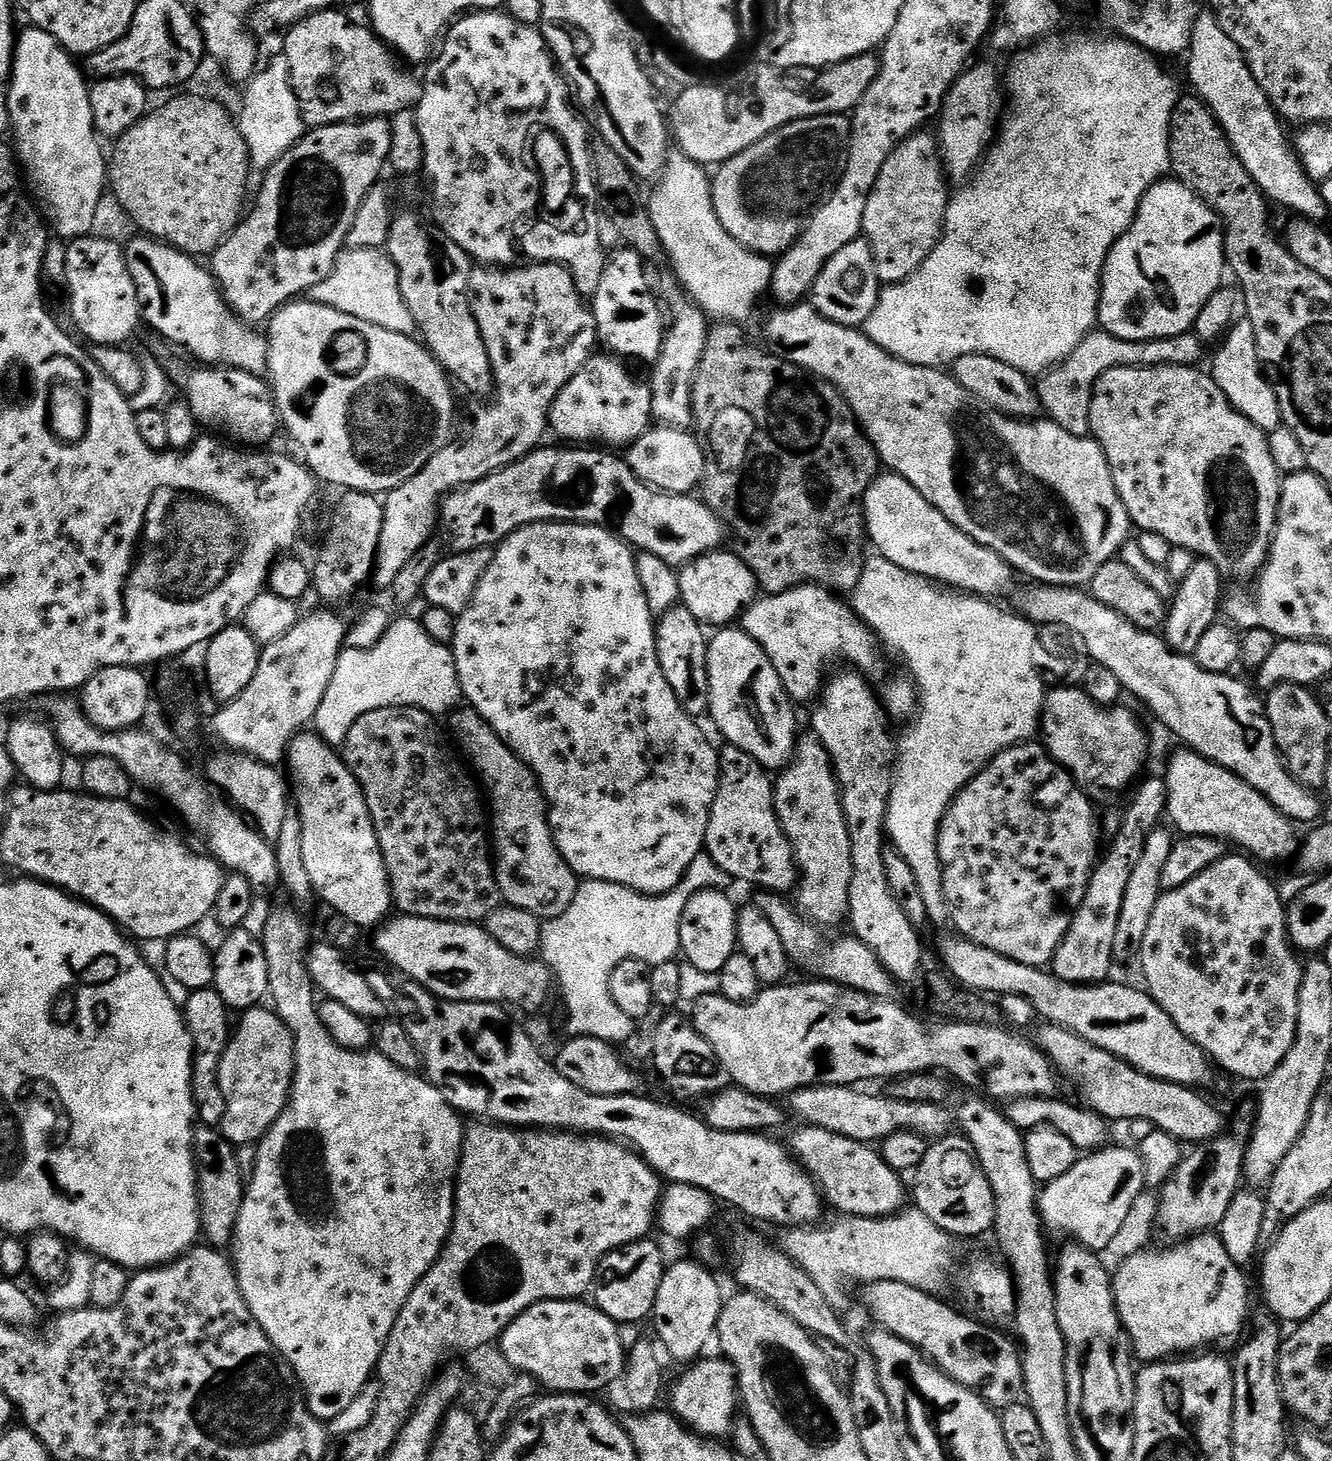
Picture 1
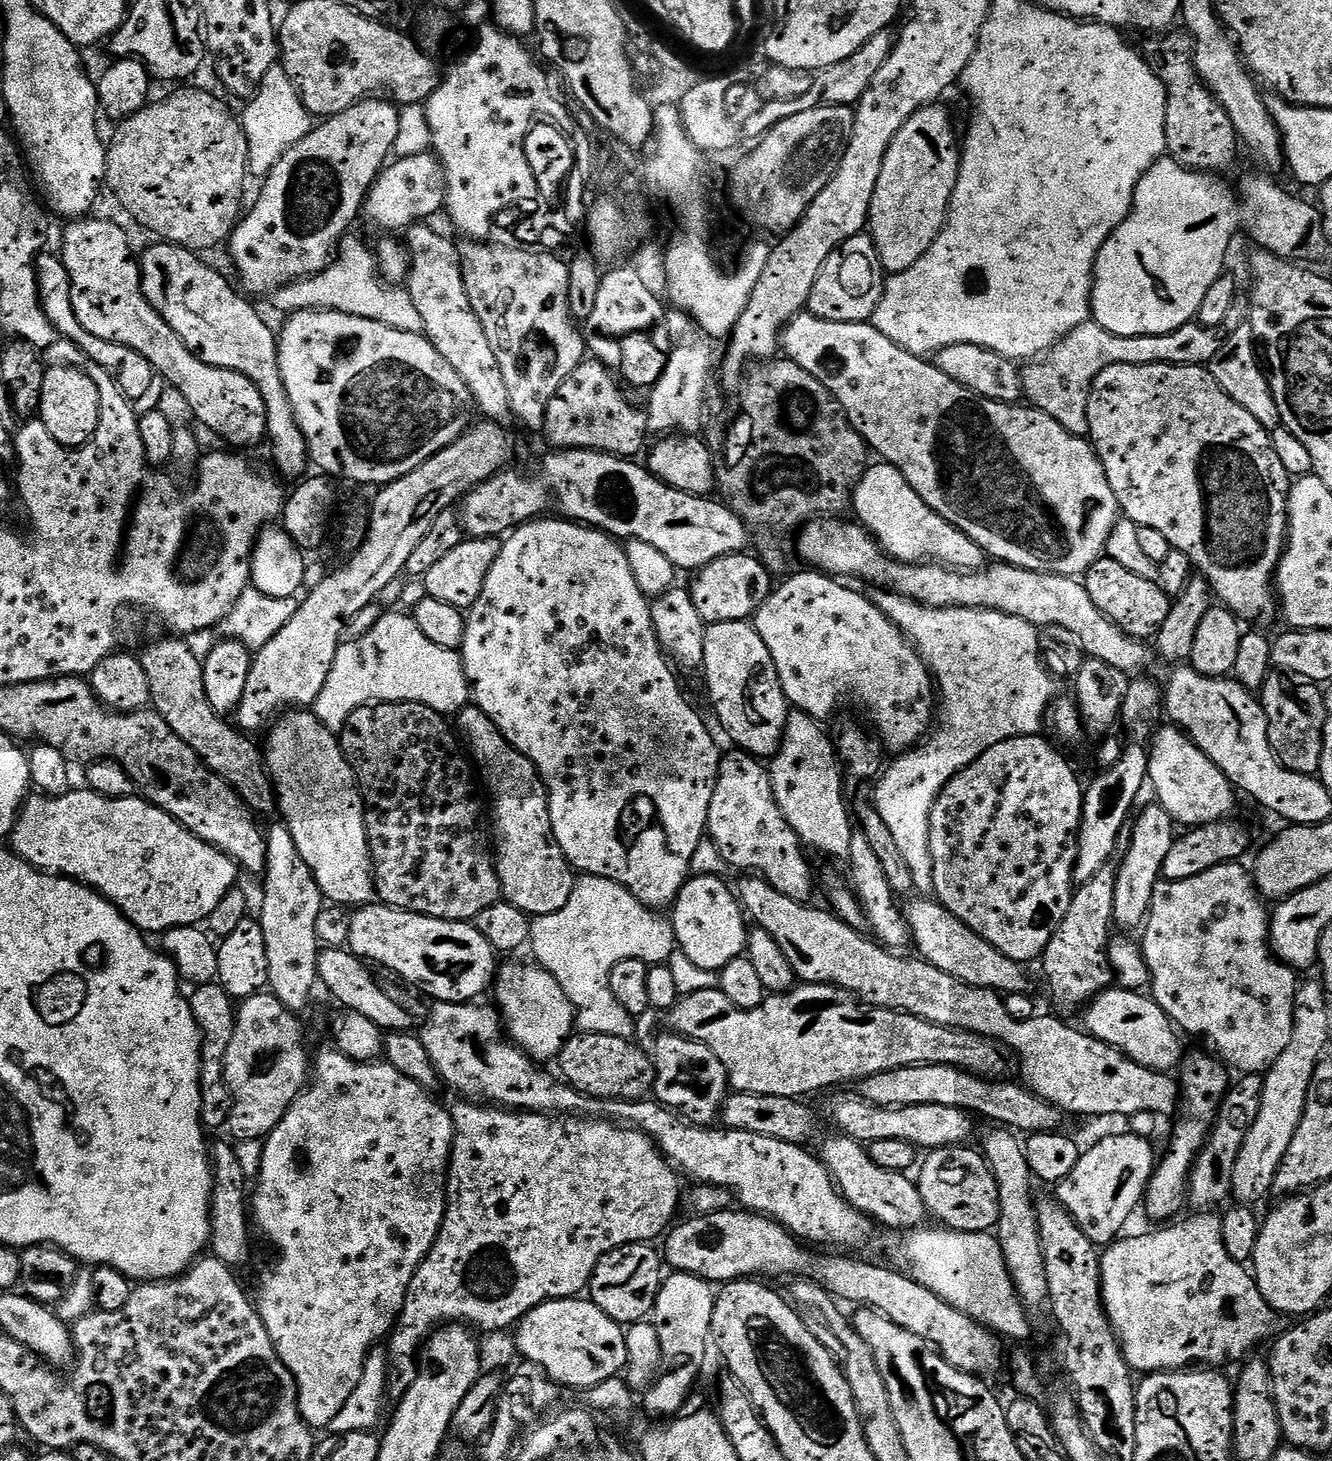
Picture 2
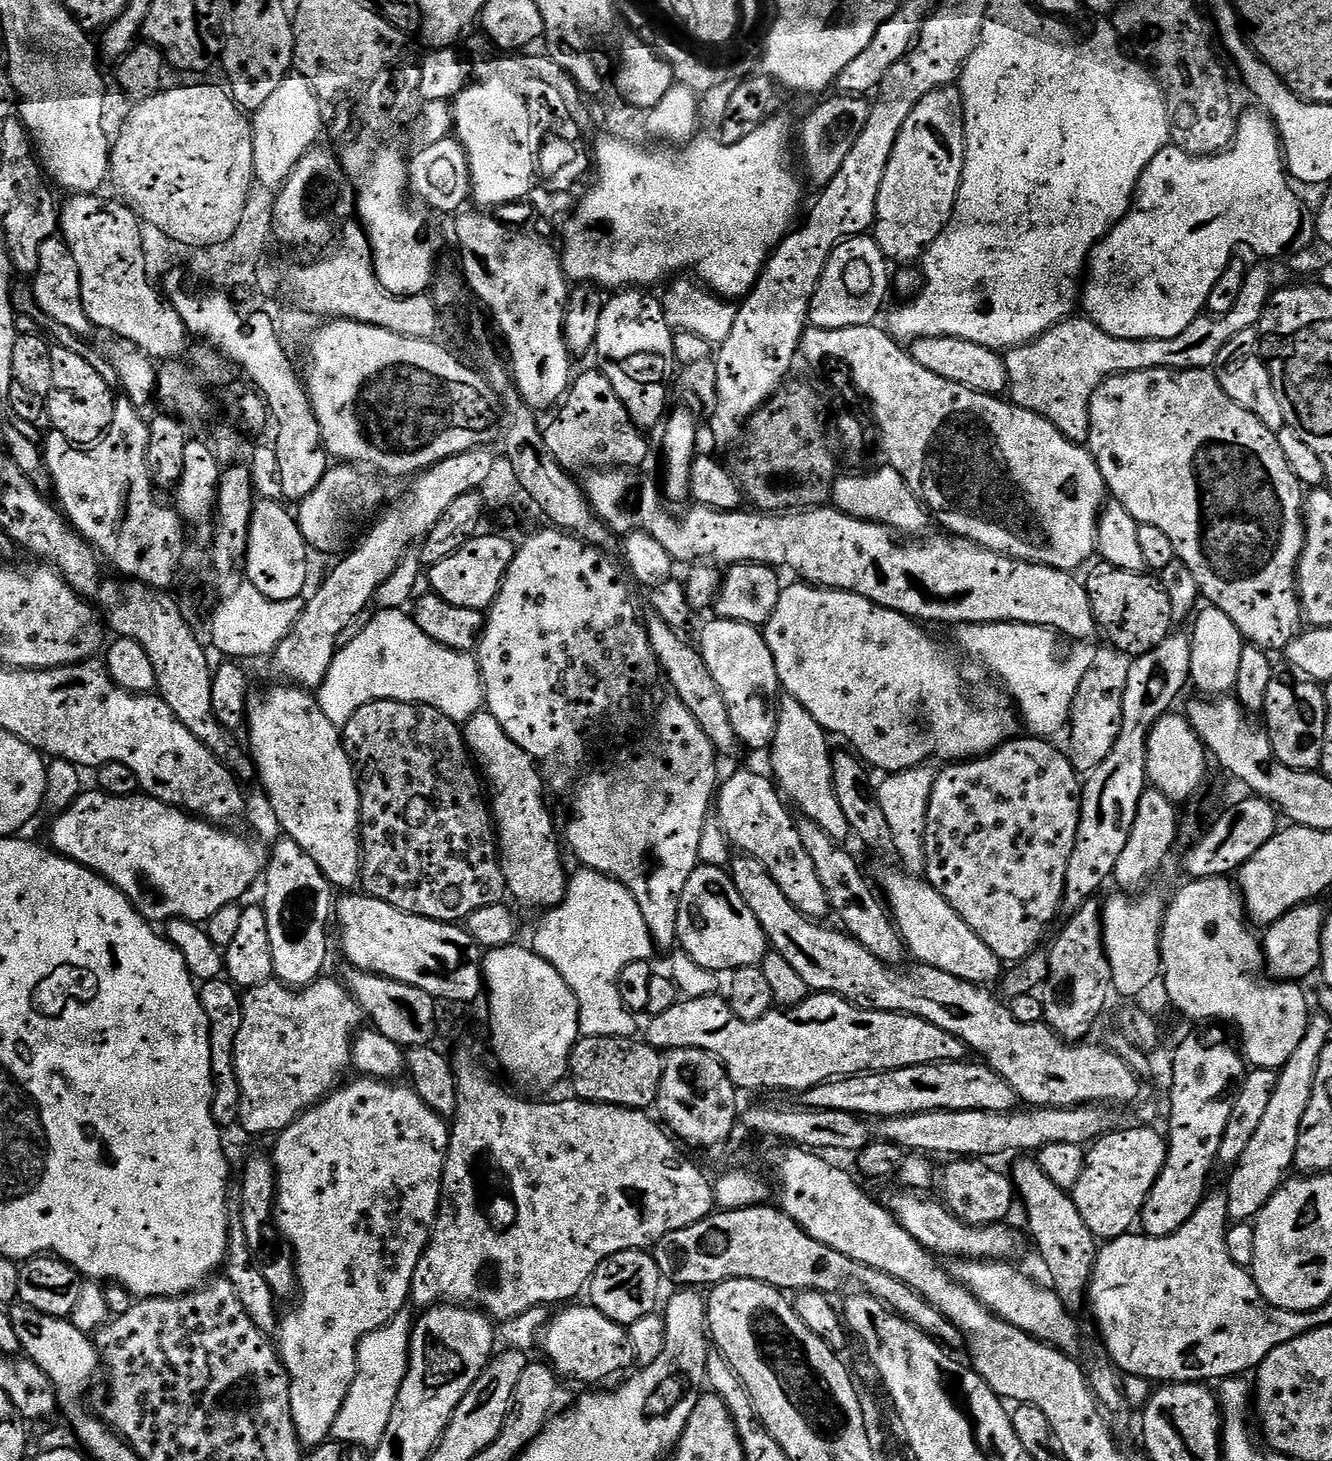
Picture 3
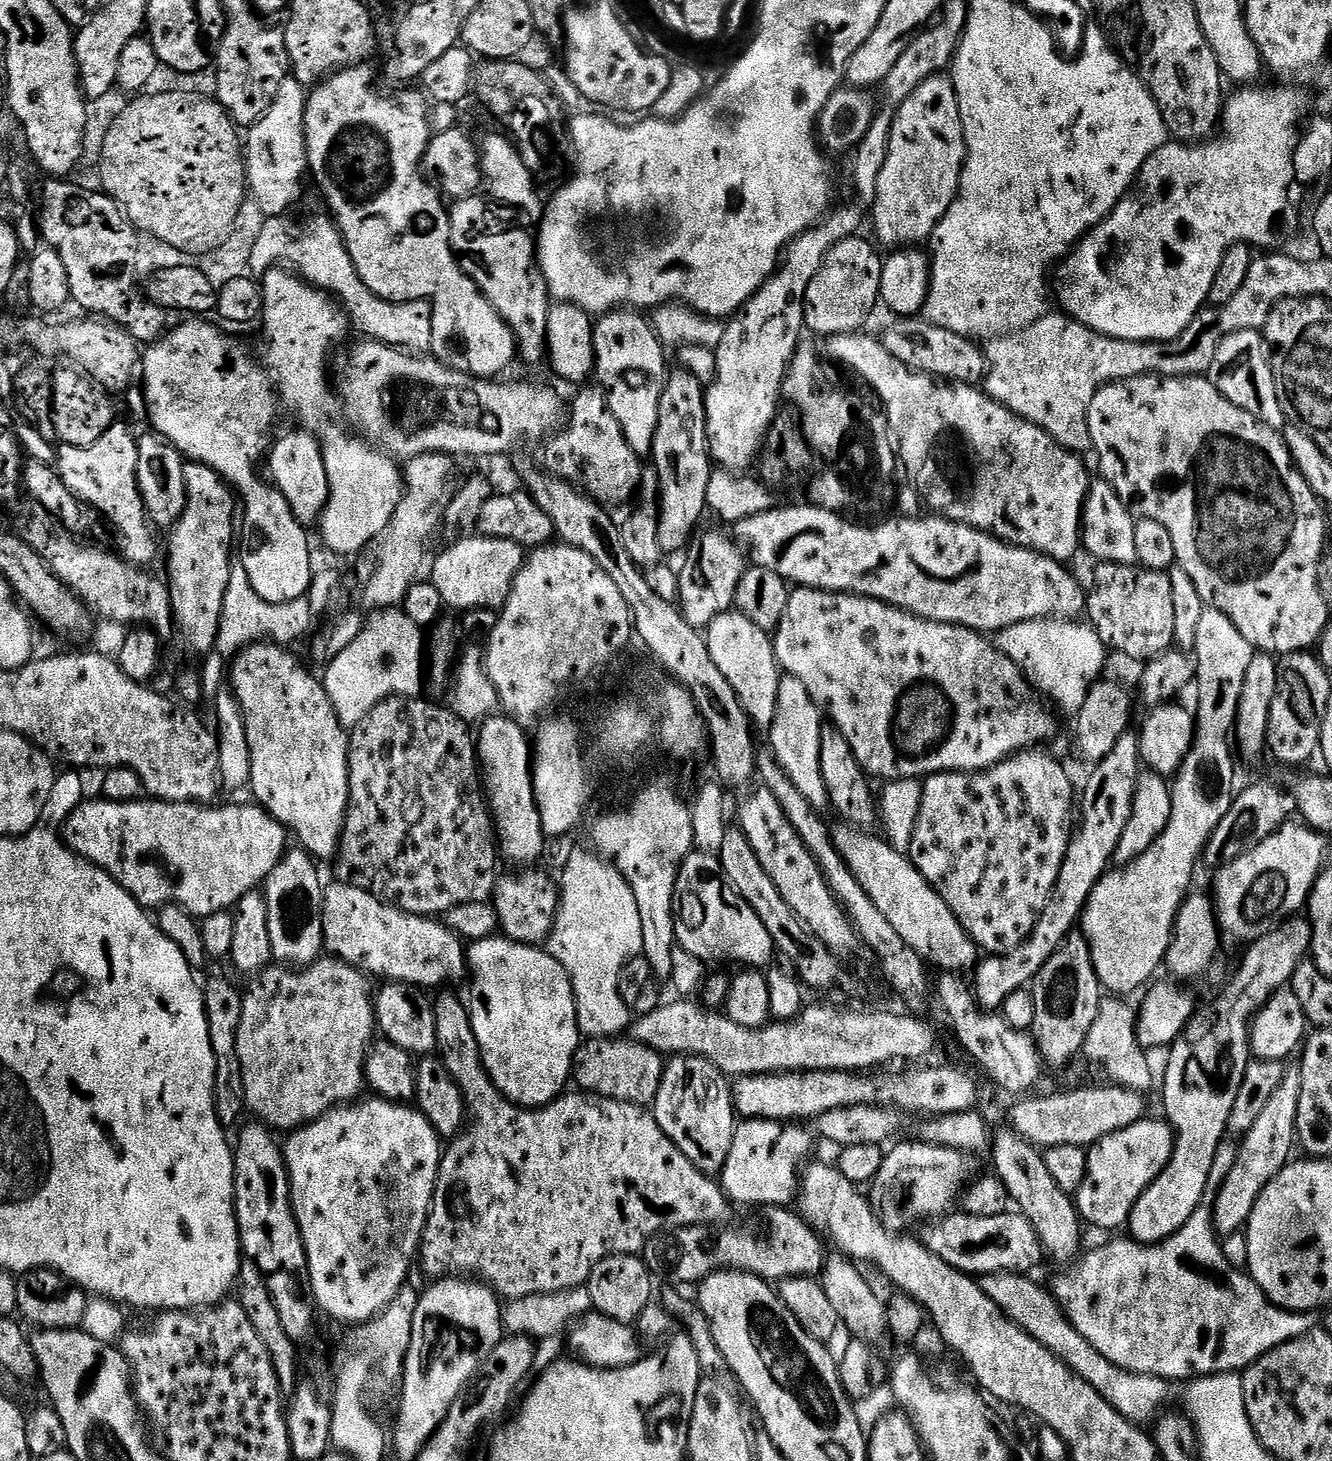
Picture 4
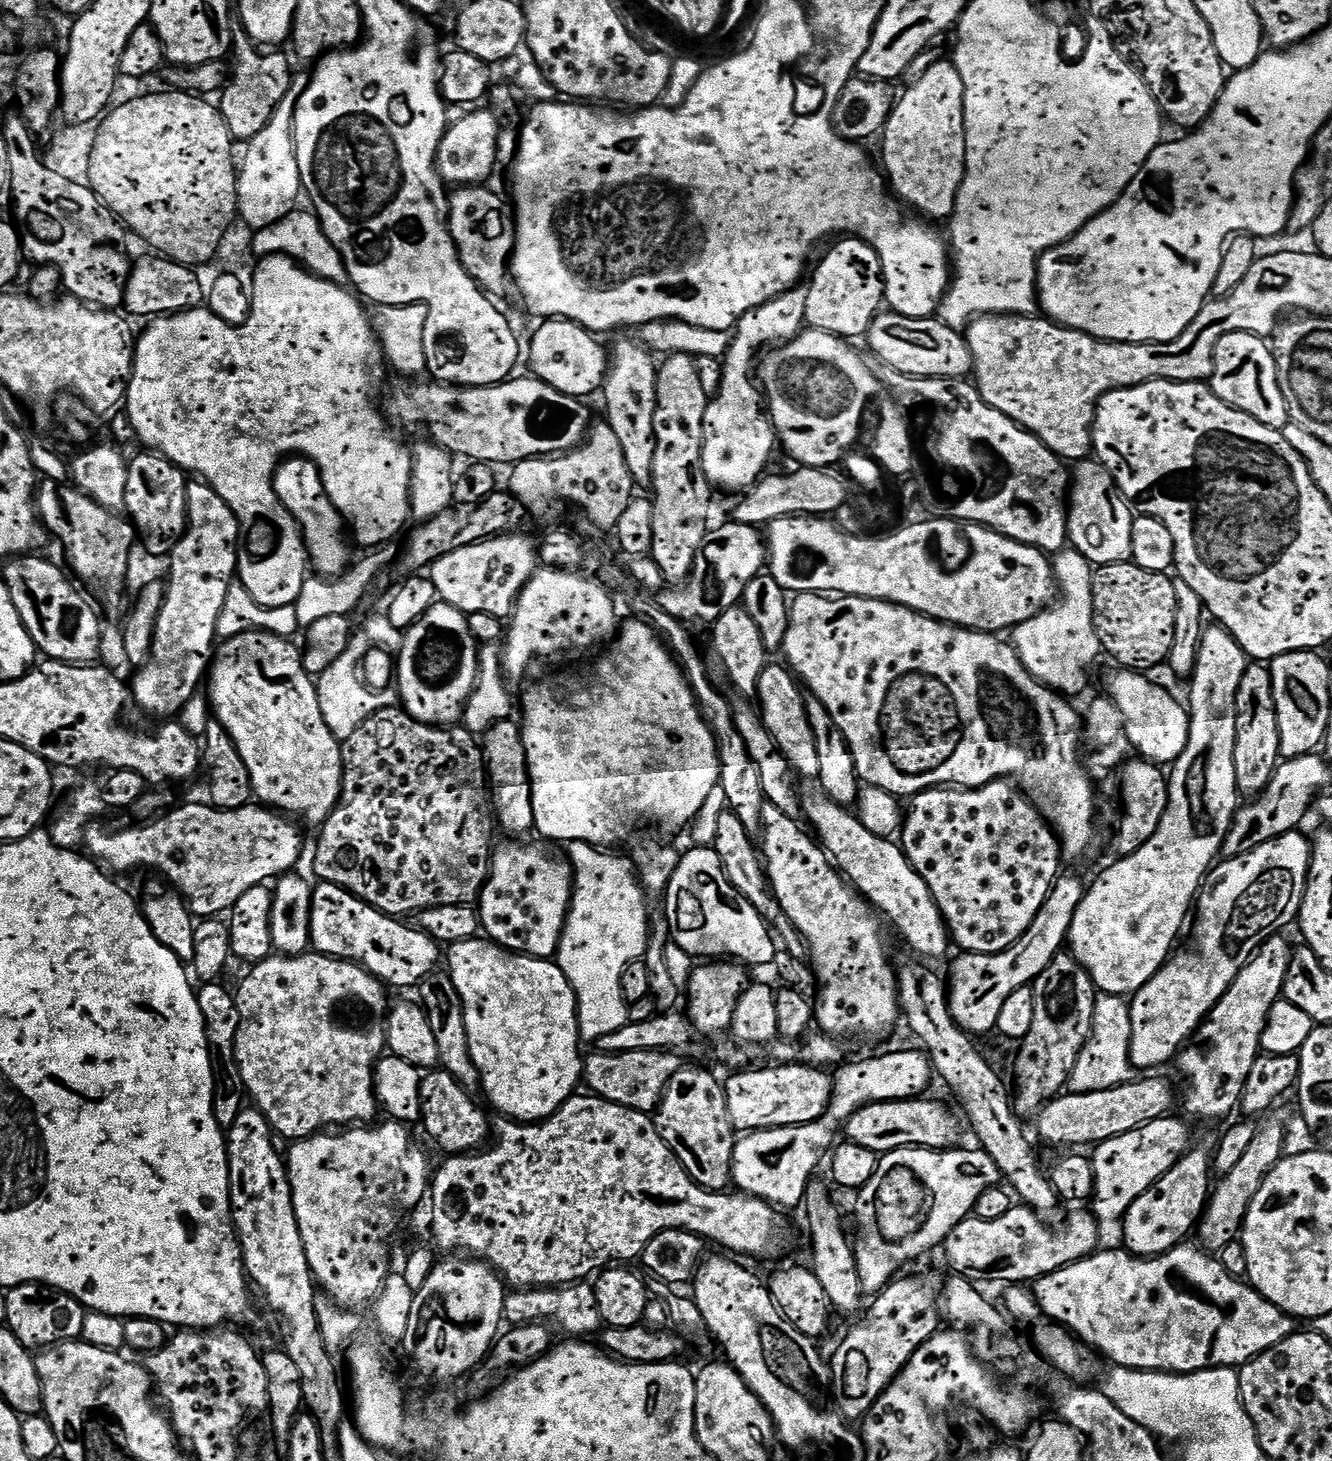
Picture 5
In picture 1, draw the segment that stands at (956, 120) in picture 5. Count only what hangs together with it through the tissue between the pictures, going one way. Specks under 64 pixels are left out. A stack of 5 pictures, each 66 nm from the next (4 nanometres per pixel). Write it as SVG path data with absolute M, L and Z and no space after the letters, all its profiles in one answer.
M917 130L901 140L886 158L878 182L868 195L863 239L872 248L876 273L881 285L897 284L906 278L934 250L944 230L950 199L949 181L938 155L938 140L928 130Z

